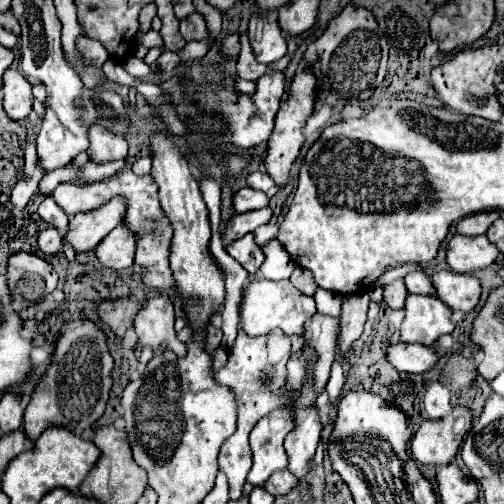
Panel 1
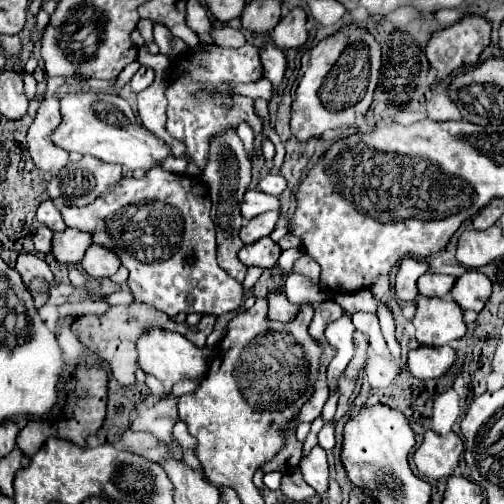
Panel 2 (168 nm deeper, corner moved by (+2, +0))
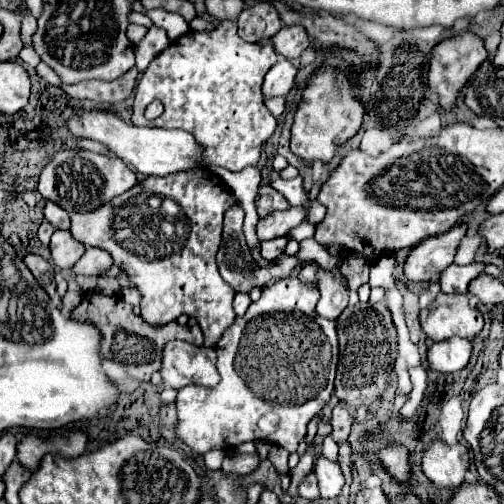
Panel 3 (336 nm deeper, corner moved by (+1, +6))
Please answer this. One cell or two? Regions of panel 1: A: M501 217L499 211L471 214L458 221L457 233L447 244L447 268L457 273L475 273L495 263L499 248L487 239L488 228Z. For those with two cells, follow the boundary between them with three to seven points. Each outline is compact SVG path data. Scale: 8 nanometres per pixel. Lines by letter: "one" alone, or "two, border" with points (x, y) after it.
A: two, border (458, 233), (464, 235), (485, 234)

